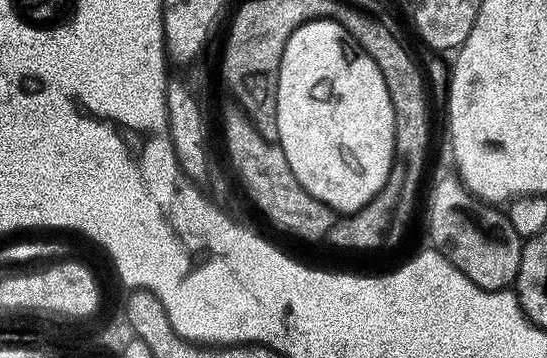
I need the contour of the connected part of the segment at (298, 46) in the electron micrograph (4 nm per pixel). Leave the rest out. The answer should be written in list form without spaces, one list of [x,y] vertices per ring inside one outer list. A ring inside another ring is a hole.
[[[328,19],[309,20],[300,24],[287,38],[287,46],[283,50],[283,58],[279,66],[279,82],[277,83],[277,136],[276,143],[281,145],[283,154],[287,158],[287,166],[291,166],[291,174],[299,178],[303,190],[311,194],[319,202],[333,209],[337,214],[348,214],[365,208],[389,183],[394,175],[393,162],[395,163],[395,114],[392,112],[391,98],[388,96],[387,85],[383,80],[379,67],[368,57],[368,54],[361,51],[355,38],[339,22]]]

